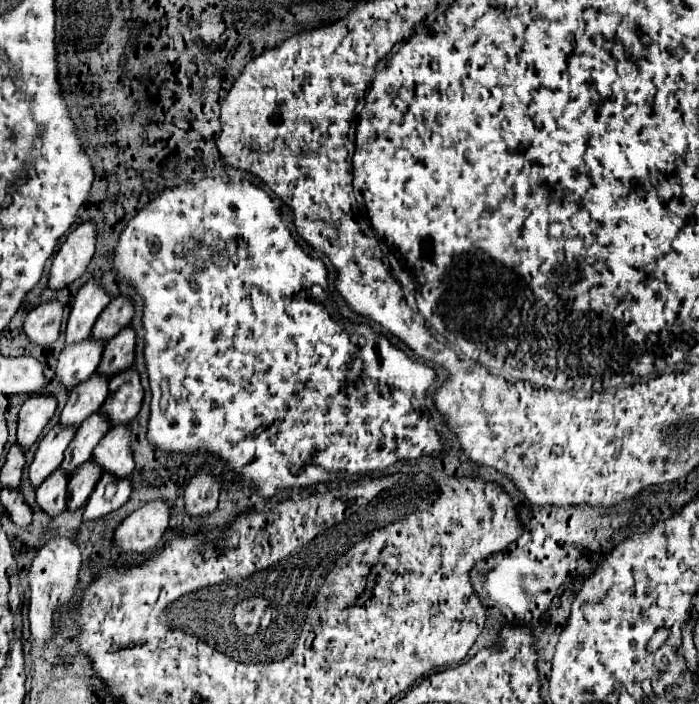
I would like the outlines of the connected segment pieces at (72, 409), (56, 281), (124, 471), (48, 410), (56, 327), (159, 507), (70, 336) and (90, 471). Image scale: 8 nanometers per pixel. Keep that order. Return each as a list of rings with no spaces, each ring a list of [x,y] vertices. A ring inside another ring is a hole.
[[[88,377],[88,381],[82,381],[76,385],[76,389],[70,389],[70,397],[66,407],[62,409],[60,423],[62,425],[74,425],[78,427],[88,415],[100,409],[100,405],[108,397],[108,381],[104,377]]]
[[[90,219],[80,223],[60,245],[50,269],[50,287],[60,289],[78,279],[86,271],[94,255],[94,249],[96,249],[96,223]]]
[[[116,425],[112,427],[96,445],[94,461],[118,477],[128,477],[134,469],[134,457],[130,449],[130,427]]]
[[[36,395],[28,397],[18,415],[18,443],[22,447],[30,447],[42,433],[44,425],[56,411],[56,397],[52,395]]]
[[[56,299],[36,305],[24,321],[24,333],[36,345],[54,343],[60,333],[62,313],[64,313],[64,305]]]
[[[148,501],[130,513],[114,533],[114,541],[122,551],[148,551],[156,547],[168,529],[172,505],[166,501]]]
[[[94,279],[86,281],[76,293],[72,303],[72,311],[66,325],[66,343],[78,343],[82,339],[88,339],[94,321],[108,303],[110,303],[108,291]]]
[[[88,459],[84,465],[80,465],[80,469],[76,469],[76,473],[72,473],[68,481],[68,509],[76,509],[86,503],[100,475],[102,469],[96,469],[96,465],[92,465],[92,459]]]

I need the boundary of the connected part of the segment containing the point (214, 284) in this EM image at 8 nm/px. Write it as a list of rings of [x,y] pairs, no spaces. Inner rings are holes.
[[[198,179],[198,181],[190,181],[186,185],[180,185],[180,187],[174,187],[174,189],[166,189],[164,193],[160,193],[160,197],[152,203],[148,203],[142,211],[138,211],[134,215],[134,219],[128,223],[128,227],[124,229],[122,237],[120,237],[120,243],[116,247],[116,255],[114,255],[114,261],[116,261],[116,269],[118,273],[128,281],[132,283],[138,293],[144,297],[144,327],[146,327],[146,345],[144,345],[144,359],[146,359],[146,367],[148,367],[148,375],[150,375],[150,389],[152,389],[152,403],[150,403],[150,423],[148,423],[148,441],[154,443],[156,447],[164,449],[164,451],[182,451],[182,453],[192,453],[192,451],[198,451],[198,449],[208,449],[208,451],[214,451],[218,453],[222,459],[230,461],[232,467],[242,475],[244,479],[244,485],[250,485],[250,487],[256,487],[256,493],[258,495],[274,495],[280,487],[304,487],[304,485],[312,485],[312,483],[318,483],[318,481],[330,481],[336,477],[338,469],[346,469],[350,463],[352,463],[352,473],[366,473],[366,471],[382,471],[390,465],[394,465],[396,461],[400,459],[410,459],[410,457],[420,457],[420,455],[430,455],[430,453],[436,453],[434,447],[440,445],[440,451],[442,451],[442,443],[438,439],[438,433],[434,429],[428,427],[428,419],[424,417],[422,409],[426,407],[426,391],[430,389],[430,385],[434,383],[434,371],[430,367],[426,367],[424,363],[418,363],[418,361],[412,361],[410,357],[406,357],[404,351],[396,349],[392,343],[388,343],[386,337],[374,333],[368,325],[352,325],[352,323],[340,323],[340,321],[334,321],[328,311],[316,303],[316,301],[310,301],[306,299],[306,293],[310,291],[312,285],[320,285],[320,287],[326,287],[326,267],[320,259],[314,259],[314,257],[308,257],[300,245],[292,239],[292,233],[290,229],[282,223],[280,219],[280,209],[272,203],[272,199],[268,197],[268,193],[248,181],[240,181],[236,185],[232,185],[230,181],[220,181],[220,179]]]

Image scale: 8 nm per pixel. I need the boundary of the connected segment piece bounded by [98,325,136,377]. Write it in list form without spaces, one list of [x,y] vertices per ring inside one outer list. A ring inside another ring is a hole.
[[[128,325],[124,333],[118,333],[118,337],[108,341],[108,345],[104,347],[98,371],[112,377],[114,373],[128,369],[134,363],[134,343],[136,343],[136,333]]]

